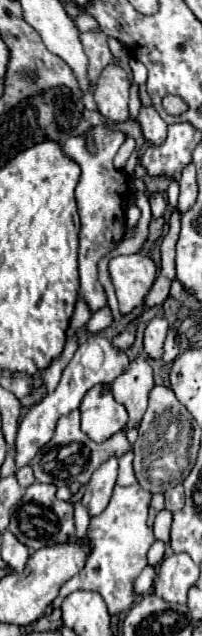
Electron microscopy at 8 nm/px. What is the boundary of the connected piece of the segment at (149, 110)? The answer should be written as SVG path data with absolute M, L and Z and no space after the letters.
M141 107L141 111L139 111L139 123L141 123L145 139L151 145L161 145L161 141L165 141L167 123L159 117L159 113L153 107Z

